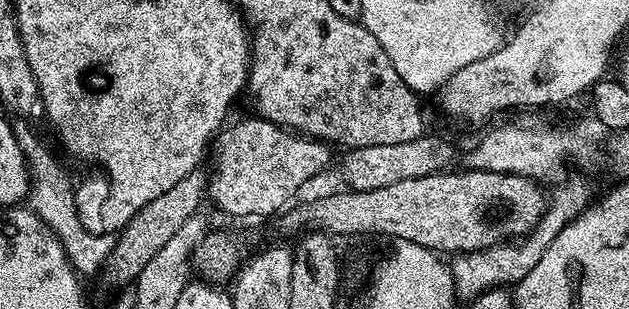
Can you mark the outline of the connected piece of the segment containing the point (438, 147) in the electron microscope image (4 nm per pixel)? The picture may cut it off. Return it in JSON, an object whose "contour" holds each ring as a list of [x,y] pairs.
{"contour":[[[425,135],[418,139],[410,139],[410,143],[382,143],[378,147],[362,147],[348,149],[344,157],[344,181],[352,191],[374,191],[378,187],[390,187],[390,183],[399,183],[402,179],[422,179],[426,175],[443,173],[456,157],[456,149],[444,137]]]}

